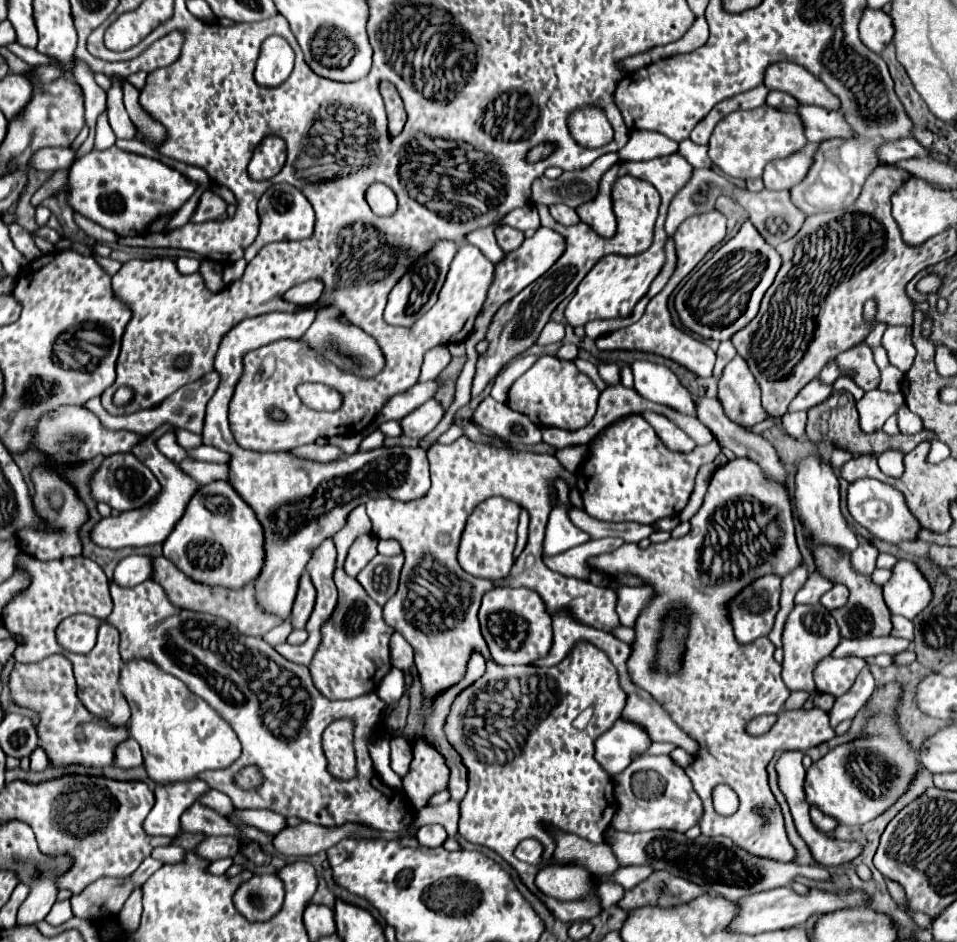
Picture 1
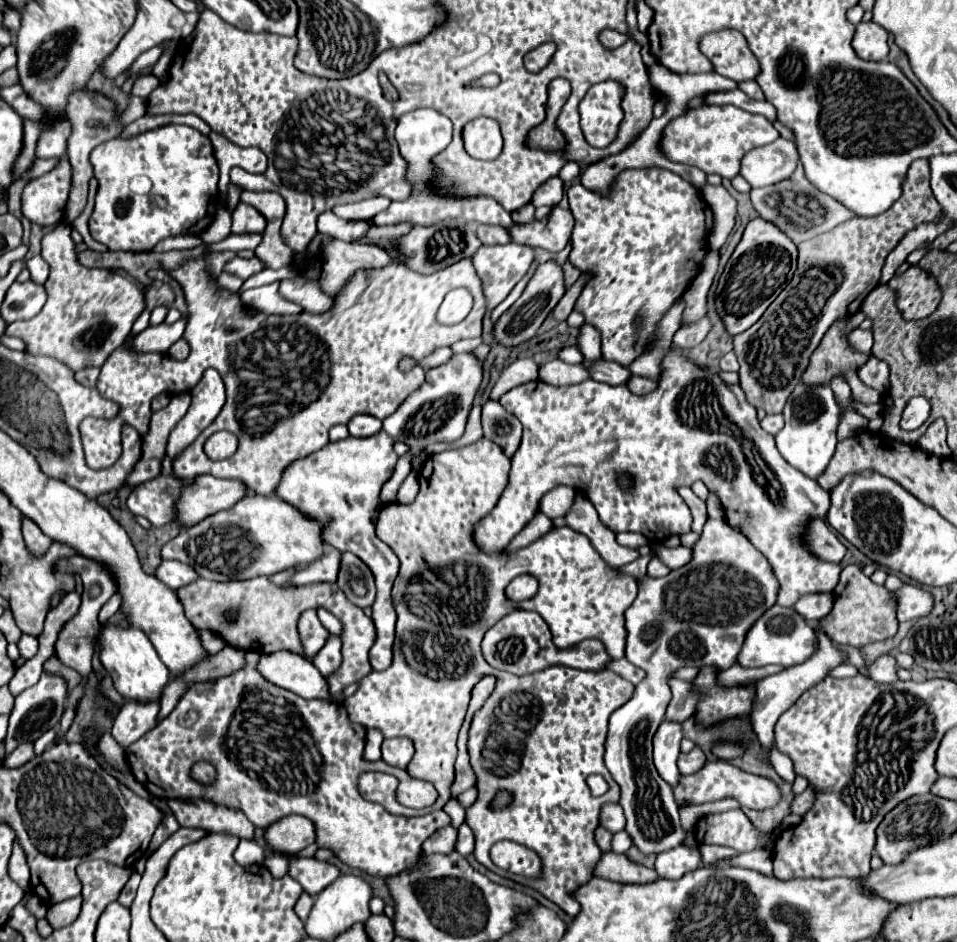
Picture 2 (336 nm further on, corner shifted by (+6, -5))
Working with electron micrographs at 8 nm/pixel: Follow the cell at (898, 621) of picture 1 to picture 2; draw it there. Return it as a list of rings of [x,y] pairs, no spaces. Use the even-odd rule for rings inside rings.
[[[883,654],[879,656],[871,666],[869,666],[869,676],[877,682],[883,682],[883,684],[893,684],[897,682],[897,674],[895,674],[895,668],[897,668],[897,662],[895,662],[895,656],[893,654]]]

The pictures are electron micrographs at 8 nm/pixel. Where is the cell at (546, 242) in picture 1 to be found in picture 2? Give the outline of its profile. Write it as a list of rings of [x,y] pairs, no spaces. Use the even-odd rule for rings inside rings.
[[[515,242],[501,246],[481,246],[473,254],[473,266],[481,278],[489,312],[501,304],[513,286],[527,274],[533,258],[533,248]]]

